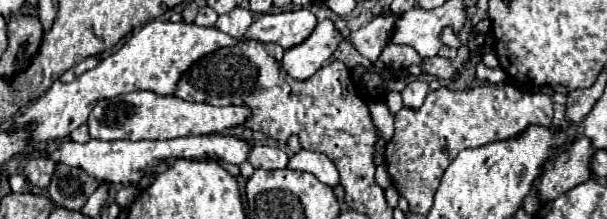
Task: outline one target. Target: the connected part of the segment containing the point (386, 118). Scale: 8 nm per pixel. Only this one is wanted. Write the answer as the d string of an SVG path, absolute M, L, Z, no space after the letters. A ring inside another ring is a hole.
M376 101L376 103L370 103L370 113L372 113L372 121L376 125L376 129L380 131L382 139L388 143L394 135L394 119L386 107L384 101Z

